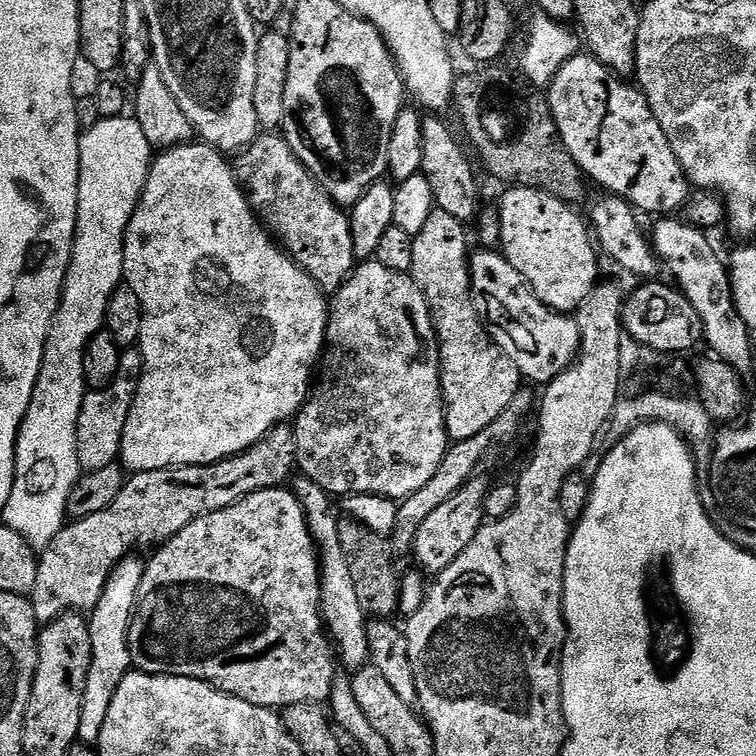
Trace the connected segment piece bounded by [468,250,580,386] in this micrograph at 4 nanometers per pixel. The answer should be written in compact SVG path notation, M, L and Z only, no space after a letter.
M482 250L486 252L473 251L470 256L468 269L472 275L472 301L474 310L479 314L481 320L492 331L492 340L506 355L510 362L520 372L525 381L533 380L537 386L549 384L558 374L562 374L576 359L576 353L580 350L580 331L575 319L563 312L553 312L547 308L538 297L533 294L532 287L522 278L514 266L496 250Z

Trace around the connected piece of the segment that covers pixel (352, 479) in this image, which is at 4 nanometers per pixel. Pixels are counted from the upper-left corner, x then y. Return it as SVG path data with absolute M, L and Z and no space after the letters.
M373 258L361 263L345 280L344 284L331 297L328 309L328 325L324 335L324 351L318 365L318 375L311 385L308 398L294 417L298 454L296 463L299 471L309 480L333 498L349 498L358 495L380 495L386 499L399 502L404 500L414 490L422 490L430 478L434 478L434 470L442 463L442 458L448 453L450 437L446 418L444 417L444 395L440 389L440 343L436 341L436 328L432 325L432 312L428 309L422 290L411 275L388 270Z

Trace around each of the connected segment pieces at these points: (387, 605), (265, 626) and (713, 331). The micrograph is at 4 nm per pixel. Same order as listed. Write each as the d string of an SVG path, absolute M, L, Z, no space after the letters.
M344 518L338 526L338 538L342 542L342 554L346 554L346 563L354 577L354 590L364 613L372 618L392 618L394 614L397 615L401 577L396 576L396 568L392 565L394 558L385 537L356 520Z
M284 486L258 490L222 510L190 522L178 534L159 545L152 554L152 561L149 559L144 565L142 586L138 586L136 609L132 611L132 625L128 631L128 649L135 671L155 676L185 676L205 680L219 692L229 692L231 696L242 698L254 706L273 710L283 710L291 704L323 705L327 701L338 674L338 660L320 613L320 558L316 543L308 529L306 514L291 490Z
M660 218L656 229L650 232L650 243L658 257L676 275L675 283L681 292L698 310L702 318L704 340L725 361L727 367L745 370L752 364L752 340L750 329L742 314L738 314L736 303L732 300L732 277L729 265L716 253L714 245L708 241L707 231L696 228L680 218Z

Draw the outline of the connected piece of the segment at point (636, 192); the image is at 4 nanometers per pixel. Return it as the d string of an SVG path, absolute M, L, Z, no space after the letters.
M577 54L565 62L558 74L554 74L546 95L560 131L560 141L591 183L593 180L601 184L605 193L622 198L640 214L676 214L683 209L690 195L688 175L682 170L678 158L674 158L674 150L670 150L670 142L666 134L662 134L662 126L658 126L658 118L654 118L639 87L631 88L628 82L602 66L595 56Z

